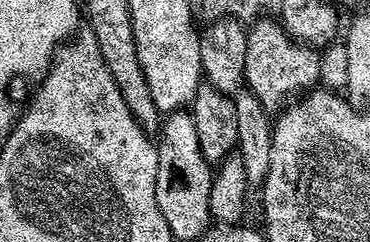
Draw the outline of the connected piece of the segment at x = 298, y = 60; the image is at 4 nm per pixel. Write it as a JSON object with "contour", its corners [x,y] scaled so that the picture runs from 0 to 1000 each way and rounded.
{"contour":[[[703,70],[676,99],[668,132],[657,322],[711,446],[724,467],[743,467],[778,417],[816,397],[865,339],[862,236],[865,215],[854,198],[797,174],[751,74]]]}

